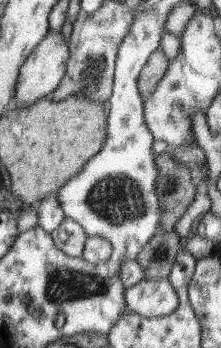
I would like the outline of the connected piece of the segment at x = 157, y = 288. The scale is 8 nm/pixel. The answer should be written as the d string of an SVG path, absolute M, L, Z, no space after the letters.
M167 278L144 279L124 289L126 317L141 319L166 316L176 310L179 295Z

